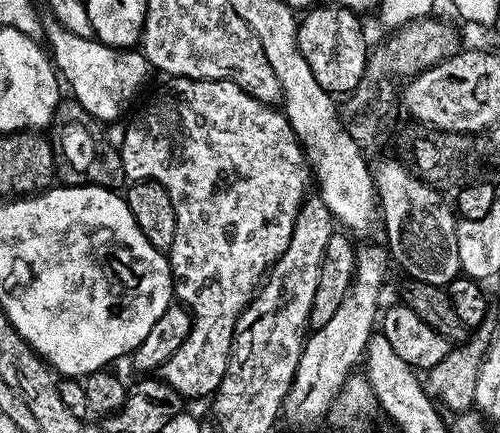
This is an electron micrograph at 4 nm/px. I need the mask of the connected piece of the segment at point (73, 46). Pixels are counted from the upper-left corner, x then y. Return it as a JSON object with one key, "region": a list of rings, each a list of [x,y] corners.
{"region":[[[53,19],[44,25],[45,44],[48,46],[52,64],[60,74],[61,80],[70,84],[73,100],[84,107],[99,123],[114,123],[130,105],[130,100],[138,93],[138,88],[152,73],[152,66],[142,52],[129,49],[115,49],[103,45],[97,39],[72,35],[64,26]]]}

